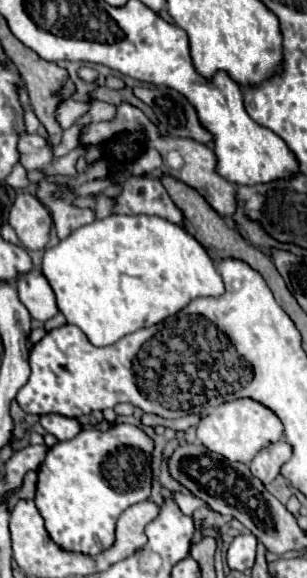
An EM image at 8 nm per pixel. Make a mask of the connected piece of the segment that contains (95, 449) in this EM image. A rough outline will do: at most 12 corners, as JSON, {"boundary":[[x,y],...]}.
{"boundary":[[141,428],[49,448],[35,504],[65,550],[99,554],[151,494]]}

